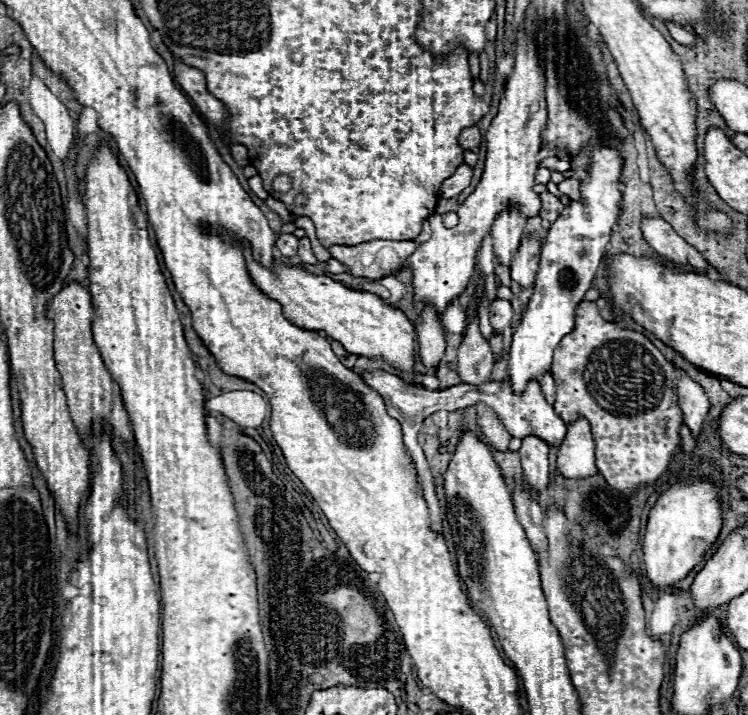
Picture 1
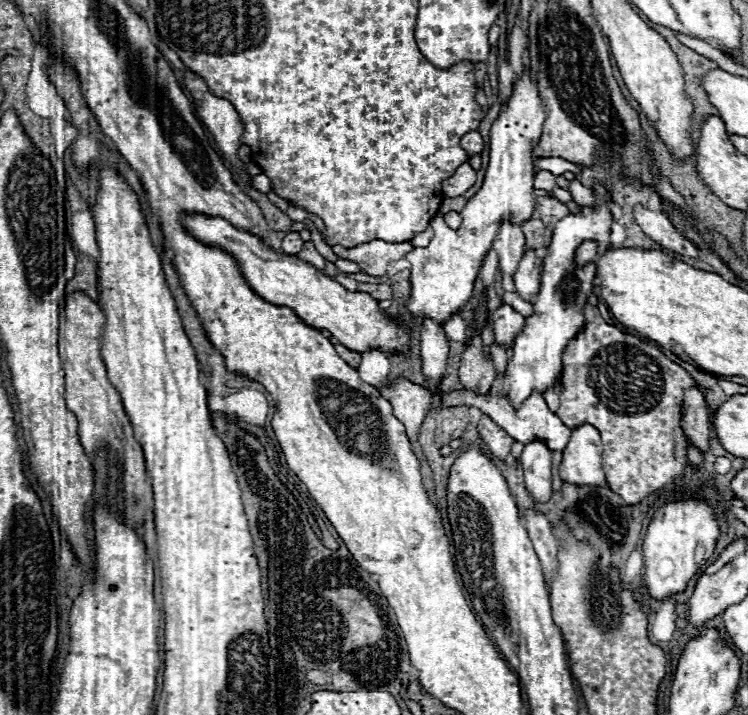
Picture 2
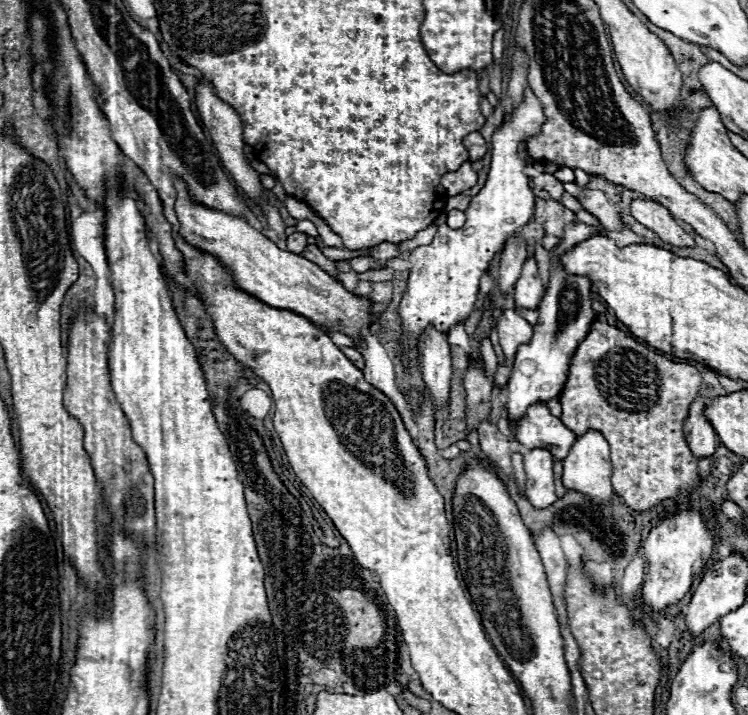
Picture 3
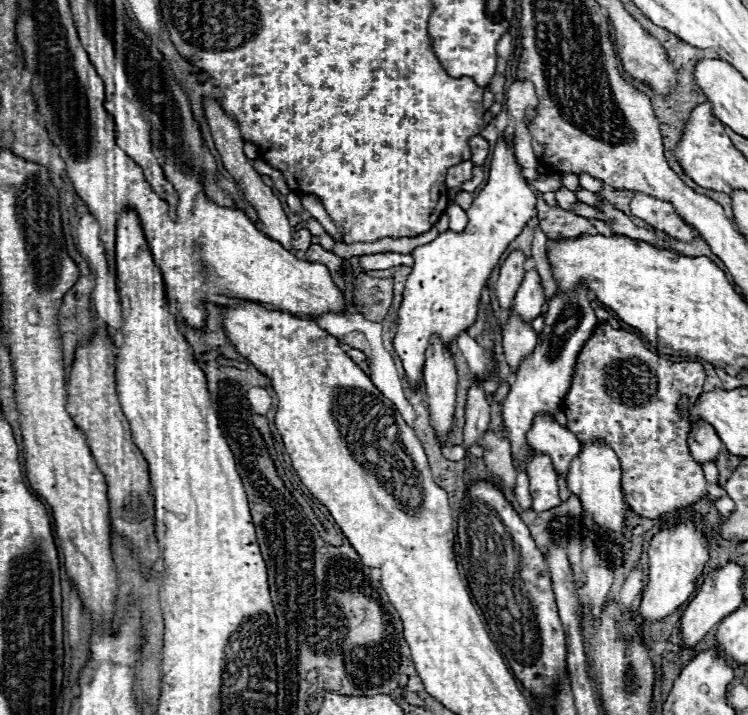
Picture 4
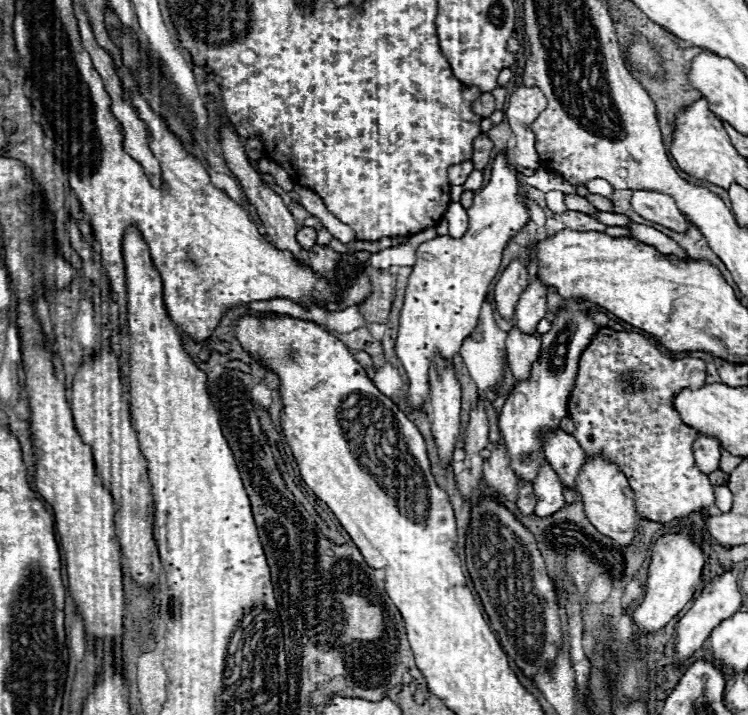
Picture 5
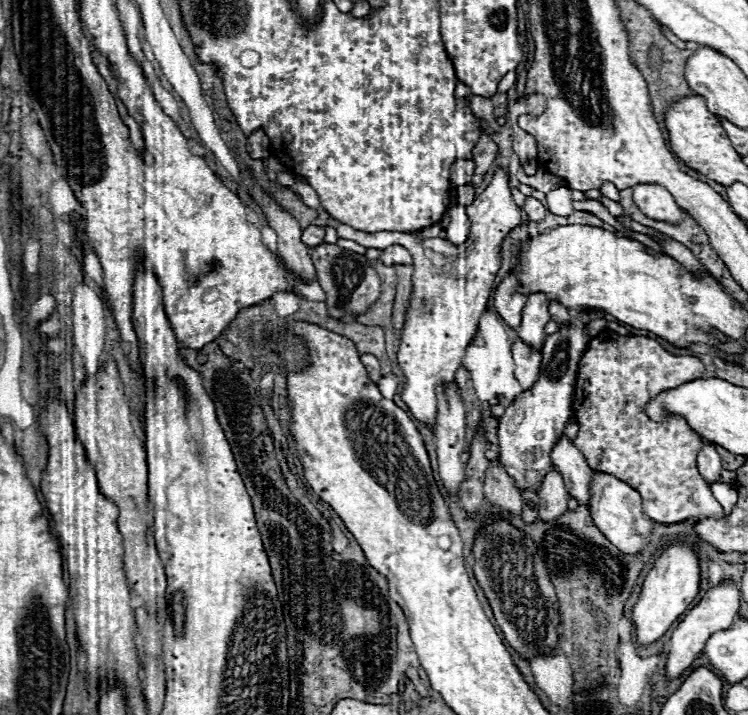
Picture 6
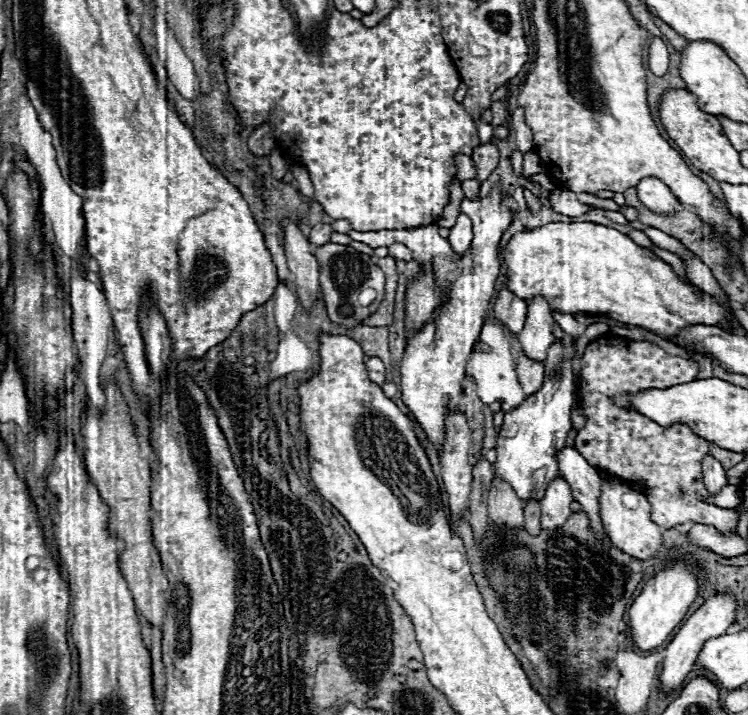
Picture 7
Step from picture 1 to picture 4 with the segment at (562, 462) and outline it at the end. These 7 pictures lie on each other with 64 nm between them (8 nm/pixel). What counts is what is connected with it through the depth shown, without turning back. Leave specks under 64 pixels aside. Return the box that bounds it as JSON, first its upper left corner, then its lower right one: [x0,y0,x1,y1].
[566,444,630,536]

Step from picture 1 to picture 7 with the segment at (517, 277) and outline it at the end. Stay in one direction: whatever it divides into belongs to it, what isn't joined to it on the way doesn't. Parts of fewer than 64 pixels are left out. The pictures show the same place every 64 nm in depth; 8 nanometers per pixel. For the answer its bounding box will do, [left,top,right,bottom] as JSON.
[518,298,556,362]

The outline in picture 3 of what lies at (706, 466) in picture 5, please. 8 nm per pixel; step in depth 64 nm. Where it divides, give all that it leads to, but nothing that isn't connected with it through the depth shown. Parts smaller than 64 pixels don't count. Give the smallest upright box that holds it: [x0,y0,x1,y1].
[684,396,720,458]

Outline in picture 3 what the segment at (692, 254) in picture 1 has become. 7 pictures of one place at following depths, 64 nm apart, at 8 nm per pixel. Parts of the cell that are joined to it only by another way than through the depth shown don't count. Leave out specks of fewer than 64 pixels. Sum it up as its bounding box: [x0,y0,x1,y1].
[630,200,696,246]

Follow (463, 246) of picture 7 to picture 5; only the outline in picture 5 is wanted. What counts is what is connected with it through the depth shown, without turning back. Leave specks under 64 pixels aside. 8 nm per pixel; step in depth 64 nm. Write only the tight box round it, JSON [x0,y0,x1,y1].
[444,202,468,238]

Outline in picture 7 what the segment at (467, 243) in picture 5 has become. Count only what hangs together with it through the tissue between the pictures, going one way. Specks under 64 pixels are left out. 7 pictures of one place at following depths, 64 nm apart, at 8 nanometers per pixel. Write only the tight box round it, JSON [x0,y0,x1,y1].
[348,190,514,452]

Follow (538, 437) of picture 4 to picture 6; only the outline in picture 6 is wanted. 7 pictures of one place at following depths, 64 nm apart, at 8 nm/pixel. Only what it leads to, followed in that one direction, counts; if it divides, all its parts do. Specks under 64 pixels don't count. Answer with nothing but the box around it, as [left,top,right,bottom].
[550,436,592,506]

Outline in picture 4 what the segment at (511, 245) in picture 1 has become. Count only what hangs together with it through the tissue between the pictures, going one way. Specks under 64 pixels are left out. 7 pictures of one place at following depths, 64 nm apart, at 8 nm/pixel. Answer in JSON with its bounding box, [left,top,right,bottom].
[494,252,526,310]

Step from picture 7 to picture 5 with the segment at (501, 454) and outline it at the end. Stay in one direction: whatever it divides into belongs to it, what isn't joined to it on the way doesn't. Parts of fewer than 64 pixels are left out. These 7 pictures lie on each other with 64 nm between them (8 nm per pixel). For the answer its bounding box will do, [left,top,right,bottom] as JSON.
[498,300,598,482]

